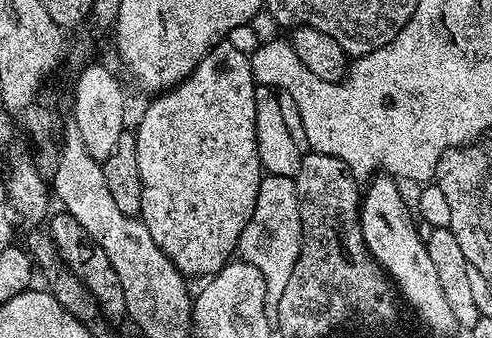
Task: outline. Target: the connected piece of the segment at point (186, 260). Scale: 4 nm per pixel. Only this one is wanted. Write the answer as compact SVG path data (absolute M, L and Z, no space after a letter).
M222 40L203 56L203 60L178 86L172 90L158 93L157 98L141 114L141 123L135 126L137 151L139 152L139 176L143 180L143 208L139 215L145 223L147 232L151 232L151 240L159 244L159 248L175 264L175 268L190 279L212 276L220 272L238 253L241 233L247 228L247 220L251 220L251 212L255 212L255 200L259 196L259 184L263 177L260 164L259 148L256 146L255 92L258 83L253 76L249 63L250 55L239 52L239 48L231 48L227 40Z

